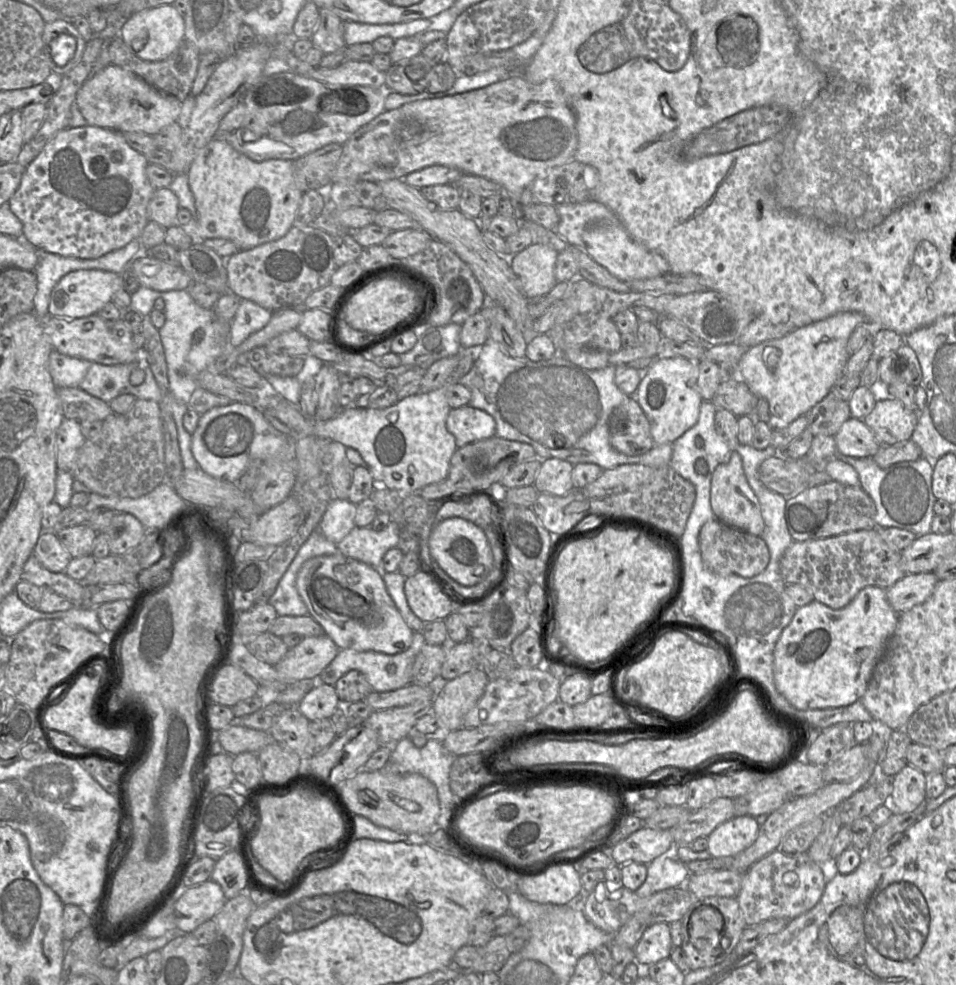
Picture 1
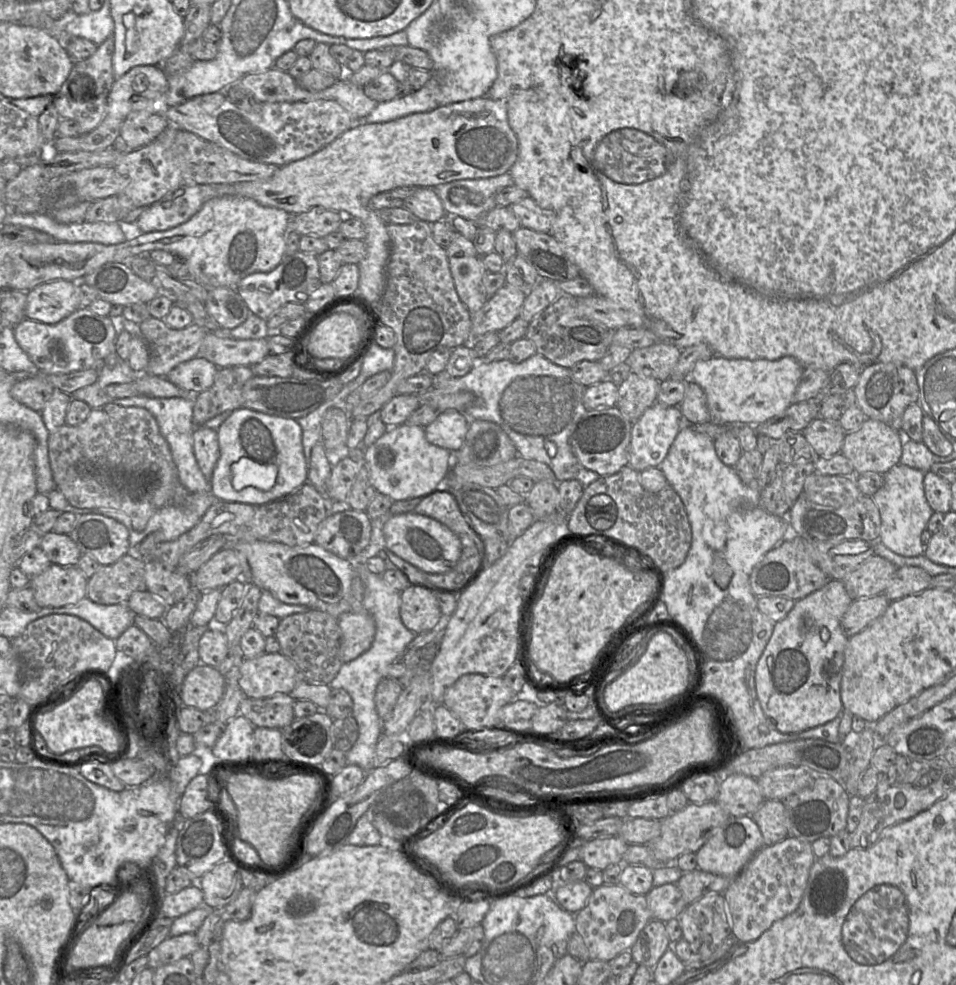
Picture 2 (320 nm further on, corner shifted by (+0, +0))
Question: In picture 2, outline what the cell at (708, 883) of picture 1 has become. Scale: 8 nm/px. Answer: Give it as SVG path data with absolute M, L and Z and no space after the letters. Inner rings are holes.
M676 883L653 886L645 896L652 919L664 923L677 918L687 906Z

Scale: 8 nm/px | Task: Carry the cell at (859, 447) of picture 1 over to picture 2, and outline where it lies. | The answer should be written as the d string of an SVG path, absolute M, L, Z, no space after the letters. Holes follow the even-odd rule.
M817 417L802 430L802 434L813 448L815 456L830 458L841 453L846 432L838 421Z

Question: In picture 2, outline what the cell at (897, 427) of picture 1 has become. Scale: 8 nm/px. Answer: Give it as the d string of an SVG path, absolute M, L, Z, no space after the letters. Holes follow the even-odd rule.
M866 419L861 427L846 433L841 454L851 461L856 475L867 472L885 474L900 463L903 439L904 435L901 431L897 431L881 421Z

